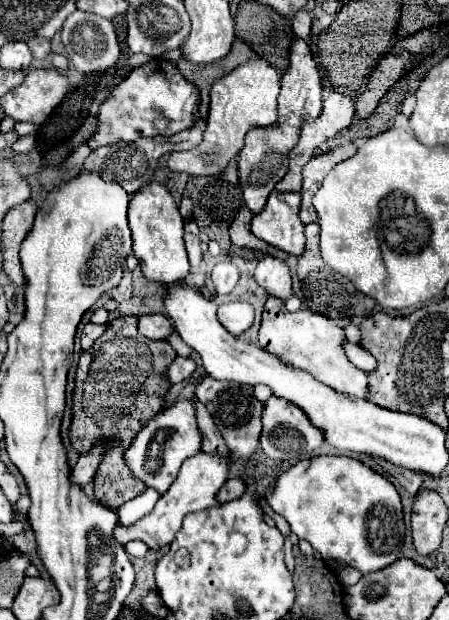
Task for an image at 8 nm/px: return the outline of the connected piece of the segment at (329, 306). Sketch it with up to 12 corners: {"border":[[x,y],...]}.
{"border":[[319,224],[305,226],[297,274],[303,302],[329,318],[369,314],[375,300],[333,272]]}

